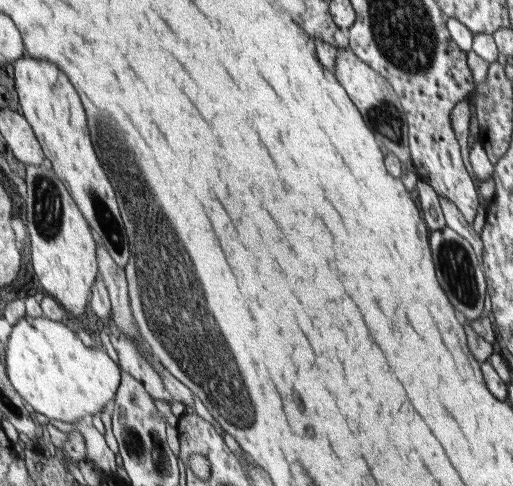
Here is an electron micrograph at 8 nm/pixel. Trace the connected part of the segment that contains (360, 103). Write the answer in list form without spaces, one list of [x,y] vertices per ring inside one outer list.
[[[335,46],[335,48],[337,48],[335,66],[331,72],[337,78],[337,82],[345,88],[349,100],[359,110],[365,126],[369,126],[369,130],[373,130],[373,136],[385,148],[385,152],[391,152],[399,158],[399,162],[405,170],[415,170],[413,162],[411,162],[411,152],[407,146],[409,144],[407,142],[407,122],[403,120],[403,108],[399,104],[399,98],[397,98],[393,86],[381,74],[377,74],[371,66],[361,62],[355,56],[355,52],[351,52],[347,46]]]

